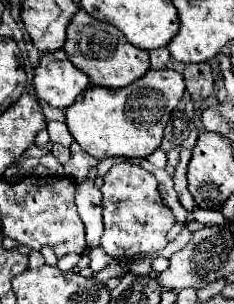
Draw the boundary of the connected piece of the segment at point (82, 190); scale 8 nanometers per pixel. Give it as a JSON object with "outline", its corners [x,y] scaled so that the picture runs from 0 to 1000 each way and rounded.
{"outline":[[[363,582],[329,602],[321,674],[338,688],[338,714],[363,734],[372,806],[415,813],[440,773],[440,714],[432,714],[432,628],[406,615],[397,589]]]}

